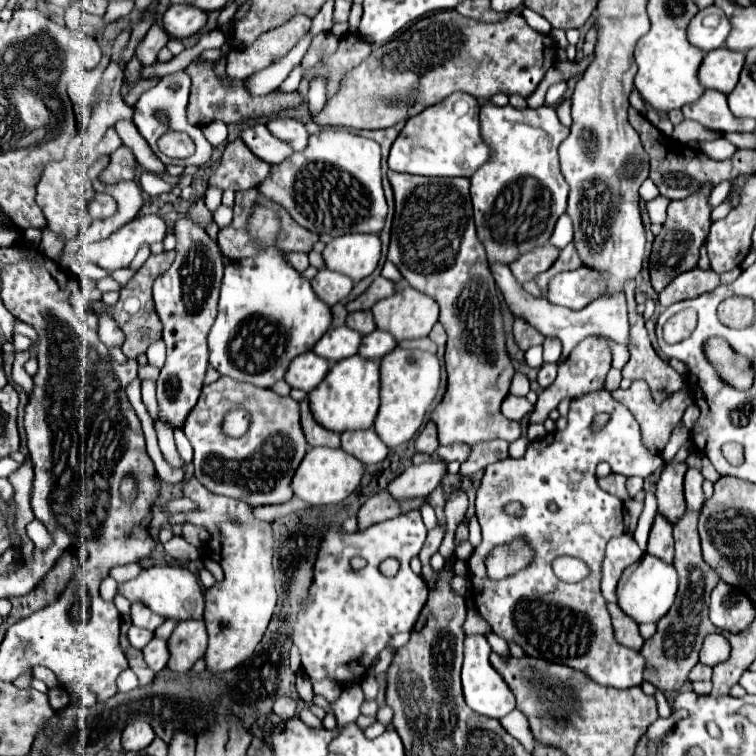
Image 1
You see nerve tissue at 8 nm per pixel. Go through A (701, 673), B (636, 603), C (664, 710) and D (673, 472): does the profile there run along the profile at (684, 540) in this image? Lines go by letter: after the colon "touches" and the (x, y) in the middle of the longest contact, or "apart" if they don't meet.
A: touches (690, 671)
B: touches (675, 594)
C: touches (662, 691)
D: touches (680, 517)

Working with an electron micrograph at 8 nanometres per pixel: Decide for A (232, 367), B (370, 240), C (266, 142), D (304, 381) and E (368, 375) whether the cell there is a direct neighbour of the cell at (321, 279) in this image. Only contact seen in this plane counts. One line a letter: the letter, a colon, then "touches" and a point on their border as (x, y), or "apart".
A: touches (318, 295)
B: touches (341, 273)
C: apart
D: apart
E: apart

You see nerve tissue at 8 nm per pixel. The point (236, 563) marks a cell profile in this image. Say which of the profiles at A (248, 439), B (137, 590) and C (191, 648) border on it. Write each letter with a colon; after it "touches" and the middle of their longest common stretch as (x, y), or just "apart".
A: touches (221, 494)
B: touches (204, 603)
C: touches (207, 635)

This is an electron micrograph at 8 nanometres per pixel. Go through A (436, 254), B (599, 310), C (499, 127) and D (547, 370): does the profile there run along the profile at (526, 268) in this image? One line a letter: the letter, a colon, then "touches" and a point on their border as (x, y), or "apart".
A: apart
B: touches (513, 276)
C: touches (528, 251)
D: apart

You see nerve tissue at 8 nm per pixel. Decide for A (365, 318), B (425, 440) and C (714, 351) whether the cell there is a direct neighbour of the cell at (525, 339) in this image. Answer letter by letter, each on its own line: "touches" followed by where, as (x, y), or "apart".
A: apart
B: apart
C: apart

